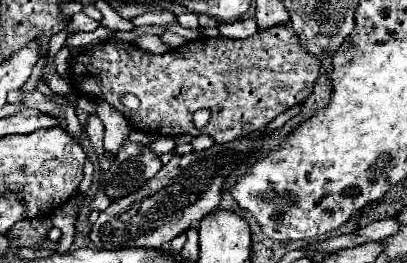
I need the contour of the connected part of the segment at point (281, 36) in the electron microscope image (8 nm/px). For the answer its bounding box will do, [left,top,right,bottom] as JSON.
[70,26,320,142]

